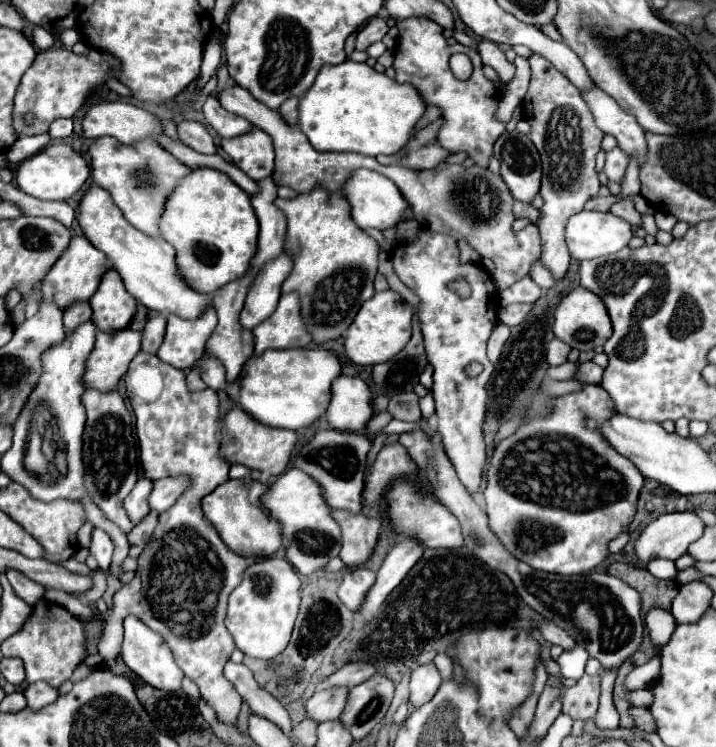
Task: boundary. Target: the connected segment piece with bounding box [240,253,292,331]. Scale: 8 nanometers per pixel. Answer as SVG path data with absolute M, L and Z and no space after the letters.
M276 257L260 277L256 277L256 285L252 285L252 293L248 293L244 309L240 313L240 325L248 331L252 331L256 325L260 325L264 319L268 319L280 299L280 285L284 277L288 277L292 269L292 261L284 257Z

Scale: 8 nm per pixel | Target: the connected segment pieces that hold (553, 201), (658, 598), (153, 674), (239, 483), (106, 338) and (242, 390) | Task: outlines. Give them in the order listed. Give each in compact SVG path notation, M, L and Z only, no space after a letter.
M532 55L530 57L530 67L532 67L532 79L530 79L530 89L522 101L524 109L524 119L530 123L530 139L536 145L540 159L542 159L542 189L540 195L544 199L544 205L540 207L540 217L538 217L538 231L542 239L542 253L540 253L540 263L552 273L554 281L562 279L568 271L568 247L564 245L564 225L570 215L580 213L584 203L592 197L598 195L600 181L596 179L596 156L601 150L601 143L605 136L604 132L596 129L592 121L592 113L588 113L588 105L584 105L584 99L580 97L580 91L542 55Z
M614 563L608 573L632 585L642 595L644 605L672 605L672 599L678 595L680 585L676 581L660 581L646 569L632 567L628 563Z
M130 615L124 619L124 645L122 645L122 661L136 673L140 675L146 683L150 683L156 689L164 691L176 691L180 689L180 681L184 677L182 669L174 663L174 657L164 643L164 639L154 633L148 625L144 625L138 617Z
M250 477L230 479L202 501L206 519L218 529L222 541L242 557L270 557L282 547L282 525L268 513L260 499L268 489L268 483L260 483Z
M122 329L114 333L96 333L96 345L94 351L88 357L88 371L84 373L84 385L92 385L94 389L116 389L120 377L128 371L130 361L136 357L140 351L140 341L142 341L142 331L132 331L132 329Z
M284 349L284 351L266 351L260 357L252 357L240 375L240 381L234 381L228 387L230 399L248 411L256 421L282 429L302 429L310 427L320 415L326 413L332 399L332 383L340 377L342 365L340 359L326 349Z

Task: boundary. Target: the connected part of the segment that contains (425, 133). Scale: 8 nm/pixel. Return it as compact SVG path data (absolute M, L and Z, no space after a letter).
M438 119L436 123L430 123L428 127L416 131L410 141L394 155L380 155L376 157L382 165L402 165L414 171L422 169L434 169L440 161L448 157L448 151L440 149L436 143L436 133L440 129L442 121Z

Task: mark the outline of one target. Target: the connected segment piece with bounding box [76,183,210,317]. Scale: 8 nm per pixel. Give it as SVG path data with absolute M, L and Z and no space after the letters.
M96 183L88 187L88 191L80 199L76 221L80 223L84 237L96 249L104 251L110 267L114 267L120 273L128 293L136 301L140 301L148 309L162 313L176 313L178 317L198 317L200 313L204 313L210 301L206 295L188 289L188 285L184 285L184 281L178 279L172 245L168 245L162 237L150 237L132 227L124 219L122 211L114 205L106 189L98 187Z

